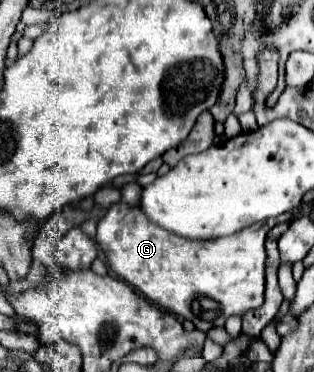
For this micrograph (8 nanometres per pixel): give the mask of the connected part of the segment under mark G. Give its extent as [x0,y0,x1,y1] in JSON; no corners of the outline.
[97,202,293,332]

